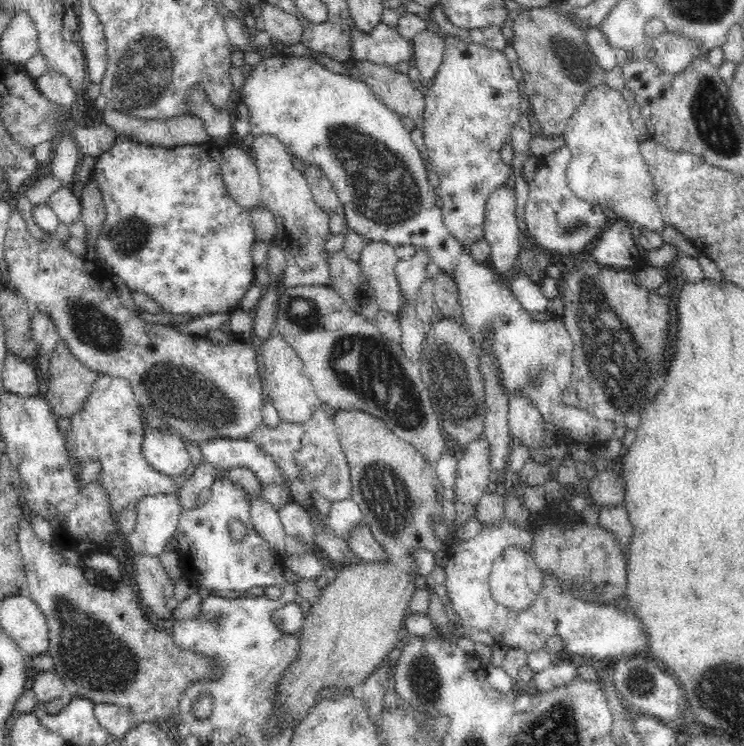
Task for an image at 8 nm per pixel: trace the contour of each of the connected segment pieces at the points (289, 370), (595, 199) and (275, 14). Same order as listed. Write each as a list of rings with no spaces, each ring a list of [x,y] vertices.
[[[274,330],[270,338],[261,343],[258,356],[264,382],[269,386],[269,396],[272,397],[280,420],[289,423],[306,422],[322,403],[318,400],[310,379],[303,373],[300,355]]]
[[[602,84],[590,90],[578,110],[567,120],[563,136],[571,150],[566,177],[574,196],[600,205],[613,220],[630,220],[634,226],[662,234],[665,220],[659,208],[654,176],[644,161],[629,115],[630,106],[622,93]]]
[[[264,2],[259,9],[266,25],[266,32],[271,40],[289,46],[300,42],[303,31],[303,19],[283,11],[270,3]]]

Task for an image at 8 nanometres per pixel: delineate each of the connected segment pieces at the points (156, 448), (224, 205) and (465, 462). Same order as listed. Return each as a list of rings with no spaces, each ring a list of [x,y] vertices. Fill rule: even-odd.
[[[144,428],[143,454],[155,471],[168,477],[180,476],[190,466],[190,454],[182,437],[165,428]]]
[[[118,135],[114,144],[97,157],[92,174],[94,174],[94,181],[100,189],[100,193],[102,193],[102,201],[106,207],[106,218],[95,246],[96,251],[104,260],[104,266],[107,267],[111,275],[120,278],[131,291],[146,293],[152,300],[158,302],[166,313],[189,314],[193,318],[211,313],[232,314],[240,308],[240,300],[254,280],[254,270],[256,269],[252,261],[252,245],[256,241],[254,225],[248,212],[228,195],[222,177],[221,160],[221,147],[212,140],[202,144],[164,148],[145,145],[130,140],[124,135]]]
[[[483,434],[466,444],[462,458],[457,462],[455,480],[456,505],[478,504],[482,494],[490,491],[490,450]]]

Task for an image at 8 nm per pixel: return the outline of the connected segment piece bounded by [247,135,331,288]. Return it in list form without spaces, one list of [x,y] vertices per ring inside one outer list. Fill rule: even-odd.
[[[260,135],[253,138],[249,148],[256,163],[261,183],[261,203],[275,219],[277,232],[271,244],[280,246],[289,262],[284,266],[282,275],[283,288],[292,286],[322,286],[329,284],[328,261],[330,254],[326,253],[330,229],[328,214],[316,203],[307,184],[303,171],[296,170],[292,163],[292,155],[283,142],[273,135]]]

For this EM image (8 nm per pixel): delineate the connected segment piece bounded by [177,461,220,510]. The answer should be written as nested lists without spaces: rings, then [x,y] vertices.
[[[204,461],[195,468],[190,478],[186,479],[177,492],[183,510],[198,508],[198,506],[208,502],[210,498],[210,488],[220,472],[213,468],[209,462]]]

